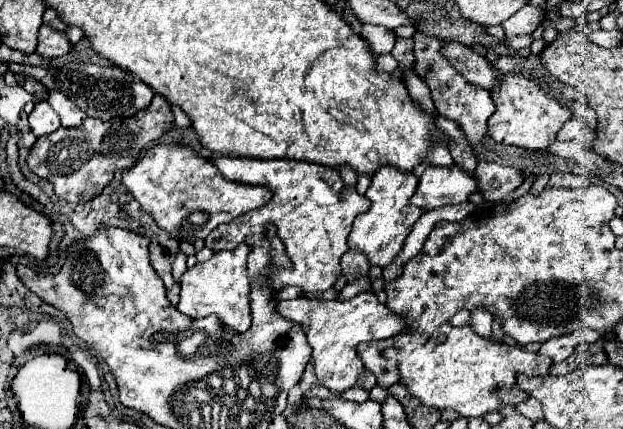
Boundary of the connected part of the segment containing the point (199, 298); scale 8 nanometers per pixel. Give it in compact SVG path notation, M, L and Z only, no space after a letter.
M239 244L235 250L221 250L211 256L211 260L203 264L195 264L185 270L181 278L181 300L177 310L187 314L189 318L205 318L209 314L217 314L223 326L241 334L249 330L249 278L245 270L245 260L251 248L247 244Z

